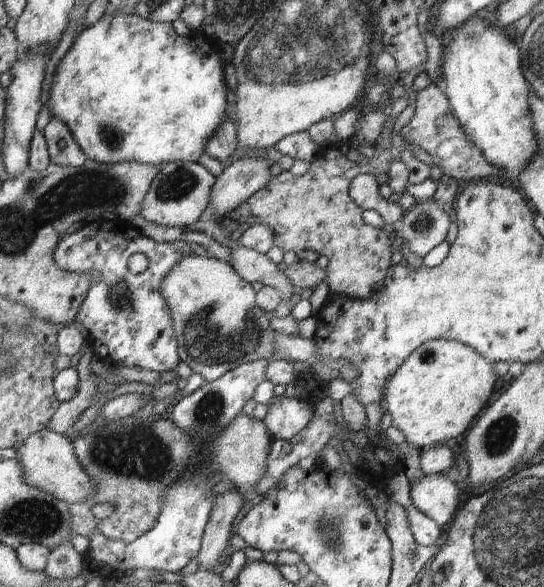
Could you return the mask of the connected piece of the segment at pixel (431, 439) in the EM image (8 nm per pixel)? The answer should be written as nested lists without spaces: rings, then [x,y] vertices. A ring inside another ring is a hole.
[[[433,340],[413,351],[387,380],[383,407],[385,412],[391,415],[393,425],[405,436],[407,444],[422,450],[435,444],[446,443],[449,439],[453,442],[467,431],[477,413],[487,405],[497,377],[493,363],[481,357],[468,345],[455,340]]]

